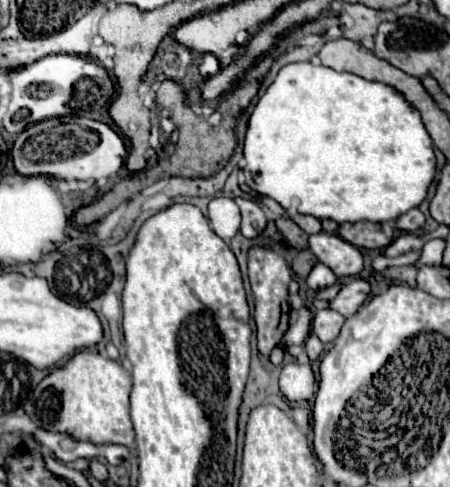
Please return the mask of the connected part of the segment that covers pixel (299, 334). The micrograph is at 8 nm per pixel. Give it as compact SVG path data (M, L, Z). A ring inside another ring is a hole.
M301 308L299 310L299 318L295 324L291 324L283 336L283 342L285 342L285 348L289 346L295 346L295 344L303 344L305 338L309 336L309 324L311 324L311 312L307 308Z

